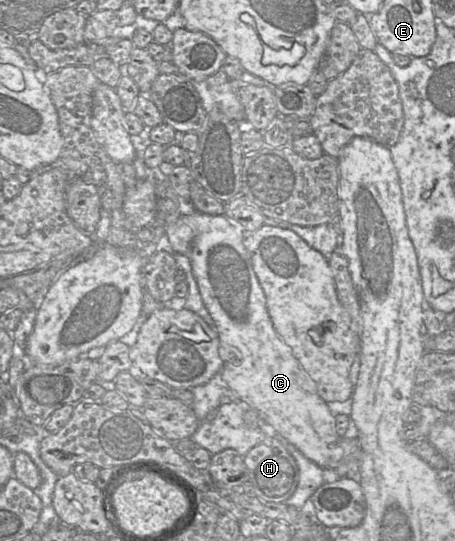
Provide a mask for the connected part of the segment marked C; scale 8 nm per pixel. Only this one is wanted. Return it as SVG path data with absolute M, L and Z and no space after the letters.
M193 205L188 206L182 221L190 225L195 234L188 257L202 301L216 326L224 383L250 409L259 413L273 434L295 446L321 468L335 468L342 449L334 417L318 395L315 382L274 329L264 291L243 244L245 232L224 214L201 213Z

